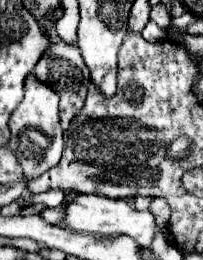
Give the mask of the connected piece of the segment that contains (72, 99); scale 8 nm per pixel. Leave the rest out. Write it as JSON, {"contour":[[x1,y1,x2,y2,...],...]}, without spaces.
{"contour":[[63,42,51,44,51,46,43,52,41,60,37,62,33,74,39,76,39,80,43,80,47,86,51,86,51,88,59,94,59,98,61,98,61,102,59,102,61,126,67,128,69,122,73,120,73,116,83,108,83,104,85,104,85,94,87,94,87,86,89,86,89,82,91,82,91,76,89,76,85,64,83,64,83,56,81,56,79,48,77,48,77,46,67,46,67,44,63,44]]}

